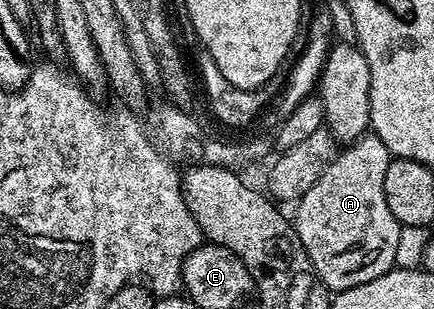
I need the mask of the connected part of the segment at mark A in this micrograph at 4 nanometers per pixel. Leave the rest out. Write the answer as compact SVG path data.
M366 133L342 151L342 155L332 156L315 185L295 207L297 235L307 249L315 273L333 293L375 281L375 277L394 270L403 234L383 189L391 158L387 145L377 135Z

